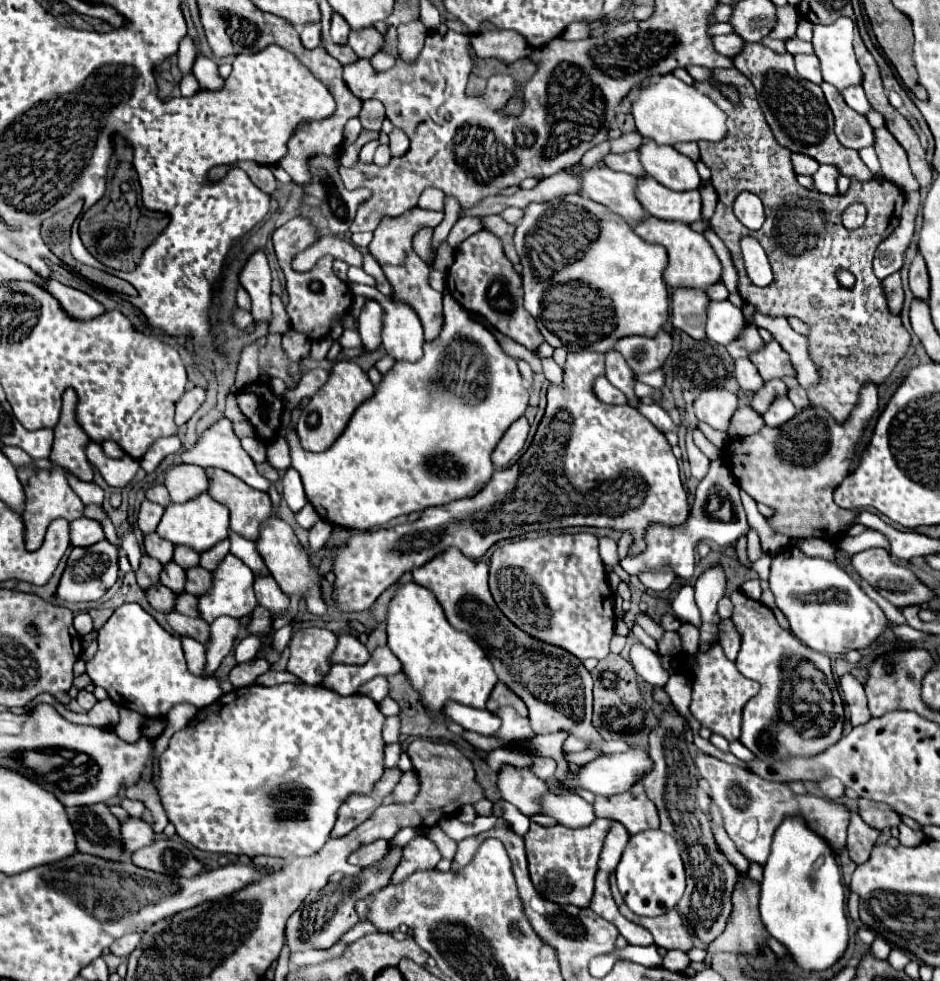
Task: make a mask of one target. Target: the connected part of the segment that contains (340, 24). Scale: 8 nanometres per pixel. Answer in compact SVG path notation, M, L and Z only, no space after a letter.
M333 13L331 19L331 41L333 43L347 43L349 33L351 31L347 21L338 13Z

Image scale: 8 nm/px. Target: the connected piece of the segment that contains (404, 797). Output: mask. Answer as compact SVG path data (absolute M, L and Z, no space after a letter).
M411 769L411 771L407 771L407 773L401 777L401 781L399 781L399 785L393 789L391 797L393 797L393 801L397 801L397 803L409 803L413 797L417 797L417 793L419 793L419 777L417 777L417 773Z

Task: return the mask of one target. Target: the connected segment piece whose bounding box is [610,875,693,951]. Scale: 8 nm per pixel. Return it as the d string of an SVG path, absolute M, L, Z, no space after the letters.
M612 875L610 877L610 887L612 888L612 895L614 896L617 907L621 909L621 913L633 921L633 923L639 923L643 925L645 929L651 931L651 935L655 937L655 943L659 947L665 947L665 949L681 949L681 951L689 951L693 947L693 935L691 931L687 929L685 925L685 919L683 915L679 915L677 909L671 909L669 913L661 915L661 917L651 917L651 919L645 919L645 917L639 917L635 913L629 911L629 907L625 905L625 901L618 890L616 877Z

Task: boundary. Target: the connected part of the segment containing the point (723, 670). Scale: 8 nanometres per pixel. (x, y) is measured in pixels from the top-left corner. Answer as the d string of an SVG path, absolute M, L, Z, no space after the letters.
M711 643L707 651L695 655L681 655L679 667L691 681L691 715L707 727L711 733L723 735L727 741L737 741L741 735L741 711L743 705L759 693L759 683L739 673L735 661L729 661L719 643Z

